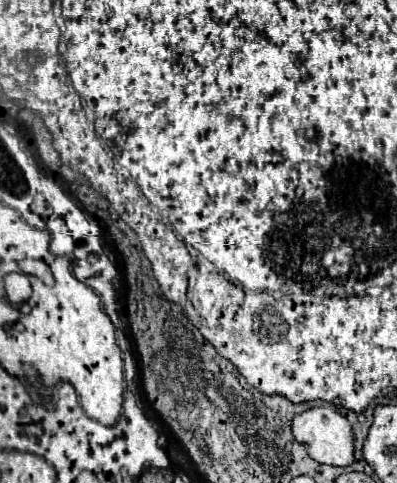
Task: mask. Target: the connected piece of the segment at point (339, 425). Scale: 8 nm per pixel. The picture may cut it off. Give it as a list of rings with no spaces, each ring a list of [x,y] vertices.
[[[314,407],[292,419],[292,433],[298,443],[302,443],[308,455],[324,465],[348,467],[354,463],[354,431],[346,417],[342,417],[332,407]]]

